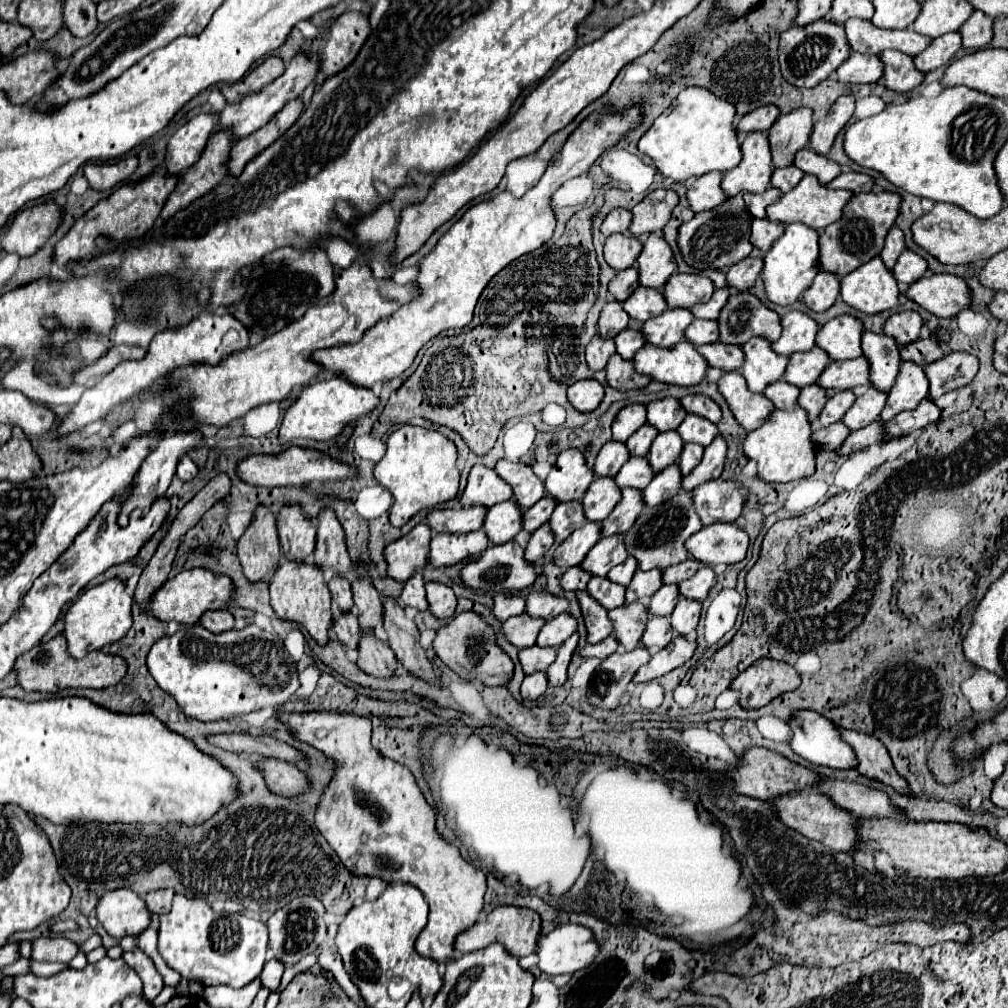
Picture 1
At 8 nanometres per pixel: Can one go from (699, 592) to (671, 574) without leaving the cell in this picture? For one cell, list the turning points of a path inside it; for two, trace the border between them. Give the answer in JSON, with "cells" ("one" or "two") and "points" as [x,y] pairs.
{"cells":"two","points":[[677,584],[682,583],[683,581],[685,581],[685,579],[690,579],[691,577],[693,577],[693,575],[697,573],[697,571],[702,566]]}

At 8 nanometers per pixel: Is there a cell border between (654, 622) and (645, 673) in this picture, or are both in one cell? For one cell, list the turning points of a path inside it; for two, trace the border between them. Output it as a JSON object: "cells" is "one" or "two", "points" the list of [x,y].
{"cells":"two","points":[[653,652],[657,652],[661,649],[667,648],[669,646],[669,643],[671,643],[671,641],[674,639],[674,636],[677,635]]}

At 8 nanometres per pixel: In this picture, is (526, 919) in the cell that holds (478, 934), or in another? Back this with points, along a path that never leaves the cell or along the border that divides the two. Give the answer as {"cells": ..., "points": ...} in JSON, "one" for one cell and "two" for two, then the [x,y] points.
{"cells":"one","points":[[489,932]]}

